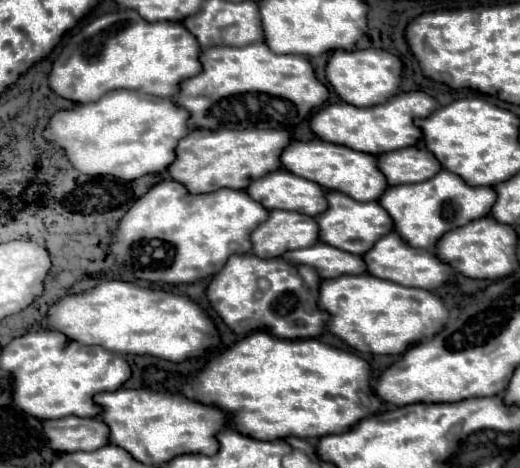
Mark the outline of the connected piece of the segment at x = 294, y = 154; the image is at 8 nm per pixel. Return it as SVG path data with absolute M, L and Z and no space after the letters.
M320 139L288 143L288 147L284 147L280 153L280 163L286 171L290 171L298 177L304 177L308 181L314 181L314 183L322 185L324 189L344 193L344 195L352 197L354 201L376 201L388 187L386 179L382 177L380 169L376 167L374 155L360 153L360 151L354 151L354 149L348 149L342 145L326 143Z

